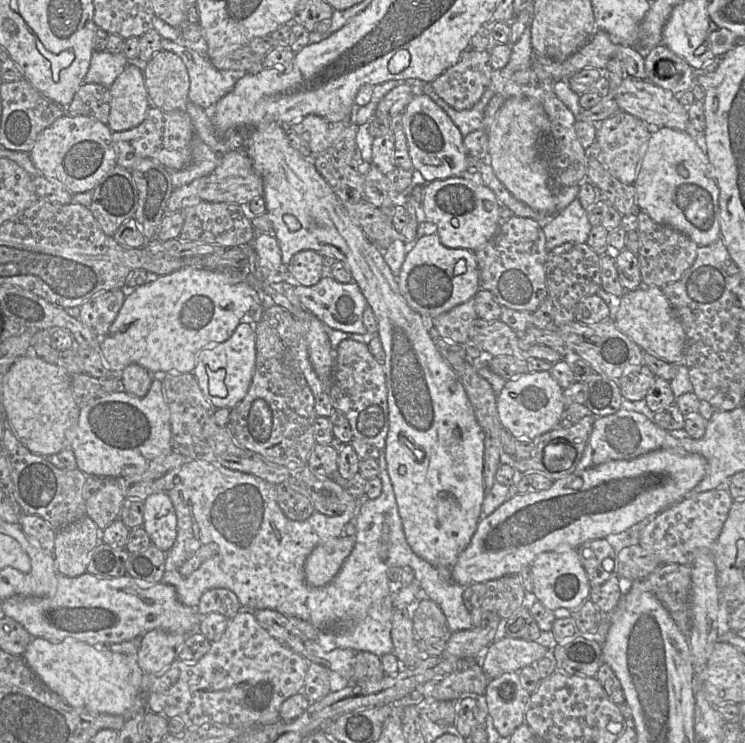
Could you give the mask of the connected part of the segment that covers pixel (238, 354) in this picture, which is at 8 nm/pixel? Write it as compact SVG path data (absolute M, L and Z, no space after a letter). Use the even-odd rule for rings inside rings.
M241 322L233 332L230 338L219 344L208 344L213 348L203 348L197 356L197 363L192 371L195 375L198 385L214 408L232 409L240 403L248 392L252 376L255 369L256 348L255 348L255 331L250 324ZM207 369L217 371L224 369L225 376L223 383L226 386L228 394L224 398L212 396L208 391Z

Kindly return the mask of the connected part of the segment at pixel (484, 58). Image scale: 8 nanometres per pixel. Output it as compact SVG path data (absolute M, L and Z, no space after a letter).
M469 50L431 85L449 106L455 110L467 110L482 97L492 71L489 51Z

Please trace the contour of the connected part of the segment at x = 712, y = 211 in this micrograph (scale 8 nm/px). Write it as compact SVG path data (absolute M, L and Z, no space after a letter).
M668 127L653 128L633 185L638 209L645 211L654 222L677 230L700 247L708 246L720 237L719 188L706 152L688 132Z

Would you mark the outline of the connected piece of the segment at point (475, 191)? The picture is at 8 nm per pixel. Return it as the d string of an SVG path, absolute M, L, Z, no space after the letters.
M462 176L427 183L422 191L421 209L426 221L437 226L441 243L448 248L475 252L497 232L502 220L500 202L491 189Z

